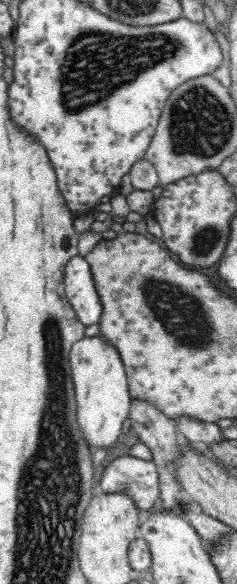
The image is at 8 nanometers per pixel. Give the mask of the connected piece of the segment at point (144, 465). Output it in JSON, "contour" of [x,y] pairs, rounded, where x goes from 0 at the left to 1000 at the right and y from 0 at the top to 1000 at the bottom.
{"contour":[[[502,783],[426,805],[435,813],[409,841],[553,848],[595,873],[667,866],[679,841],[667,803],[646,789]]]}

